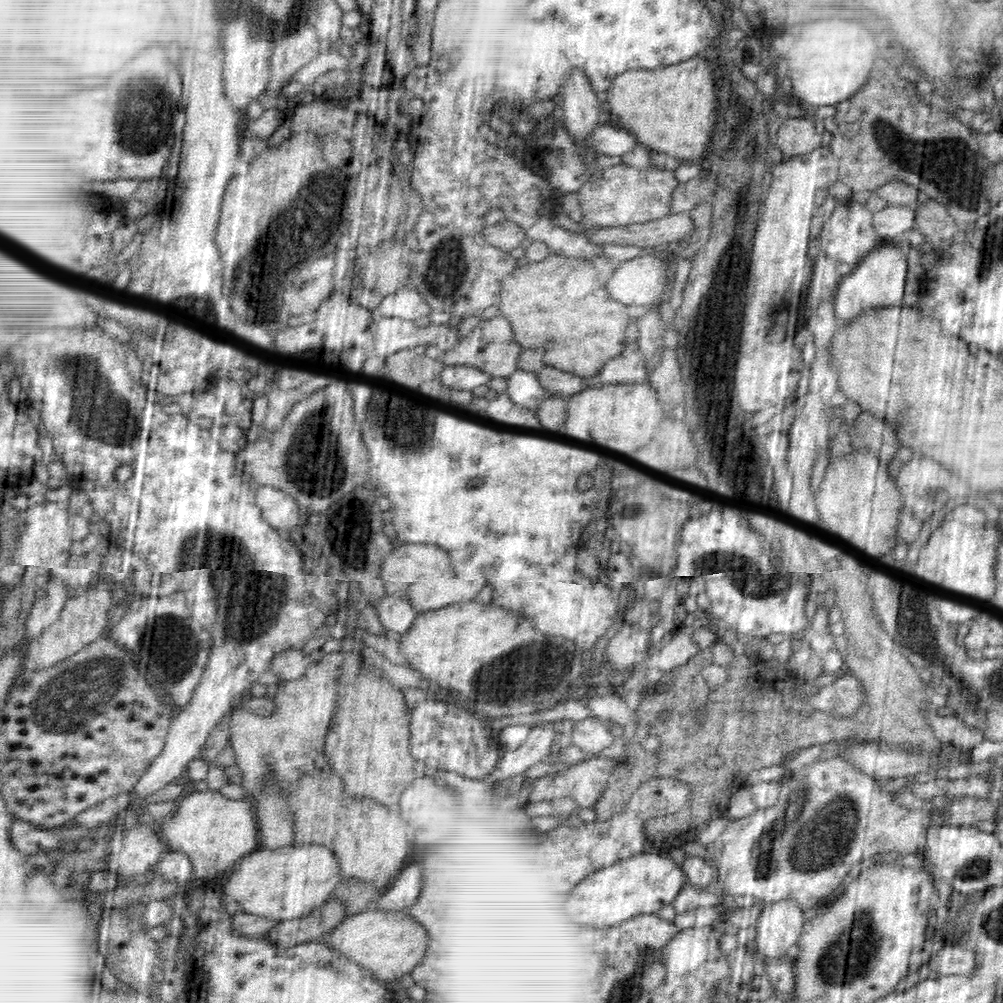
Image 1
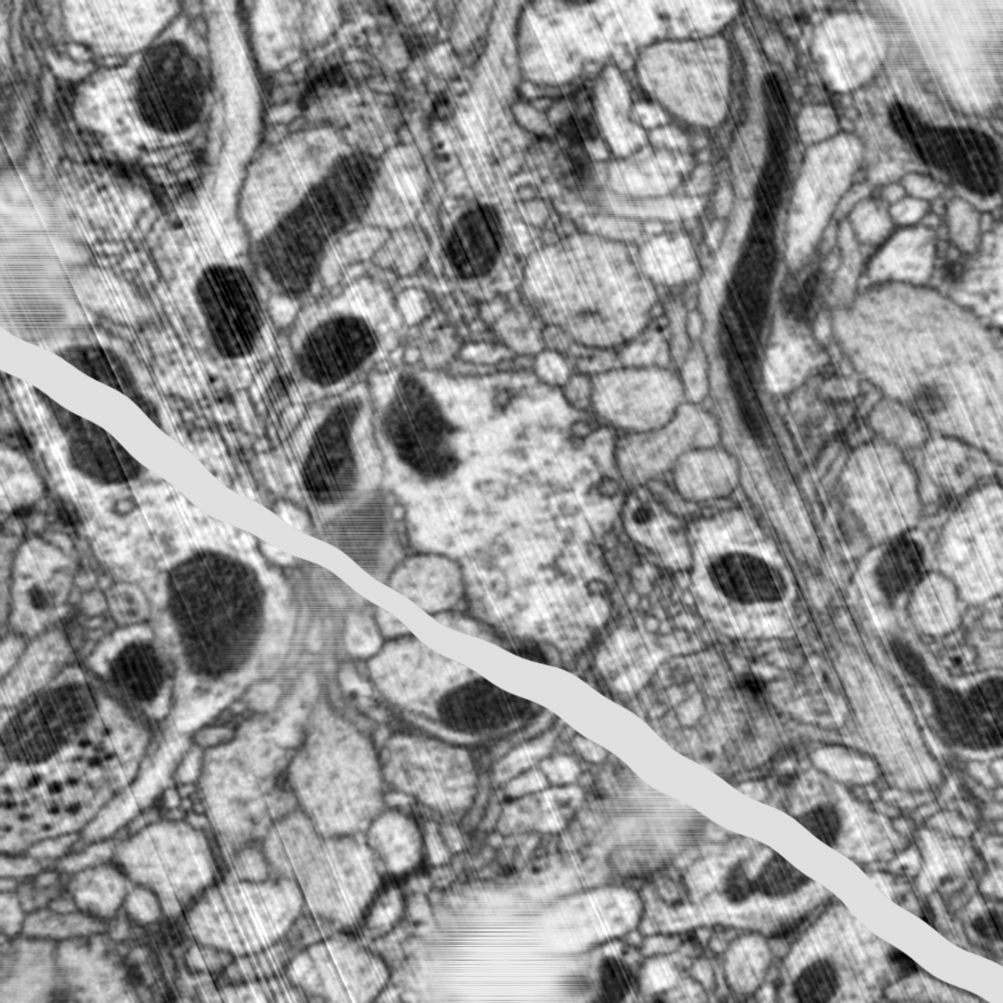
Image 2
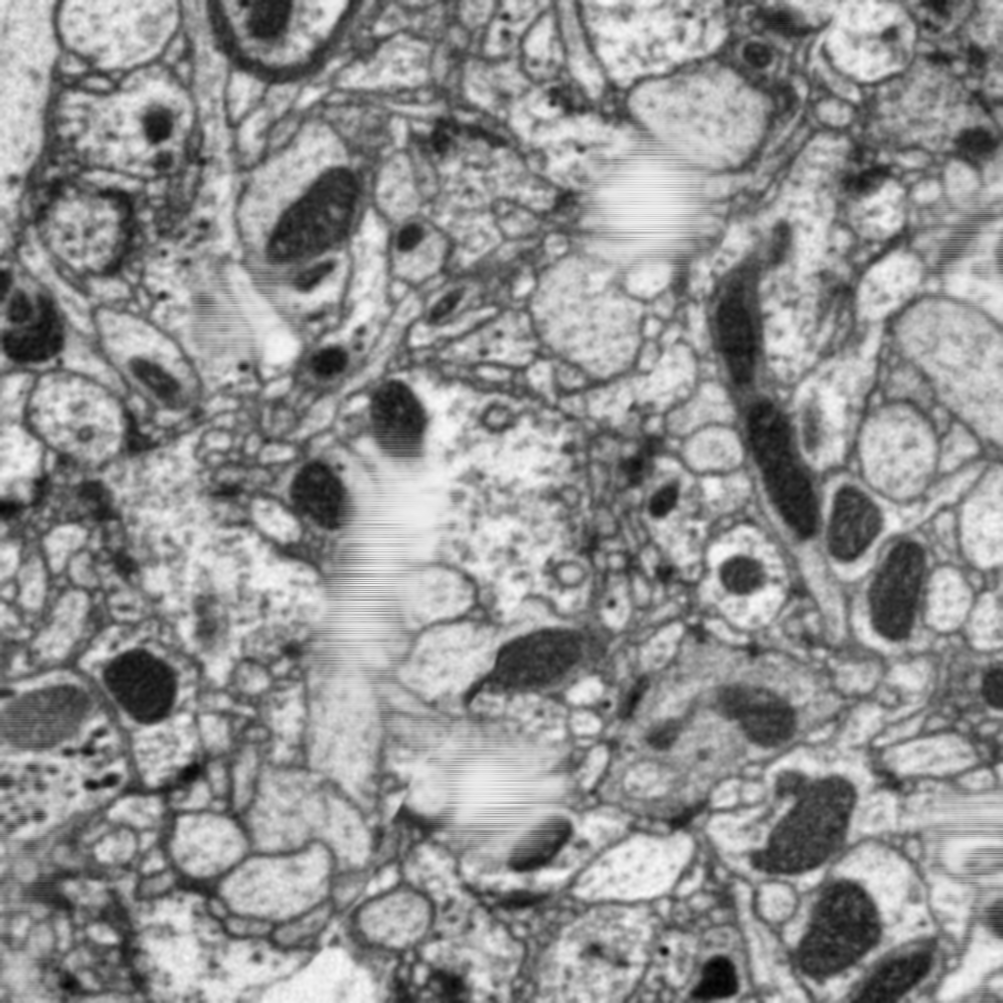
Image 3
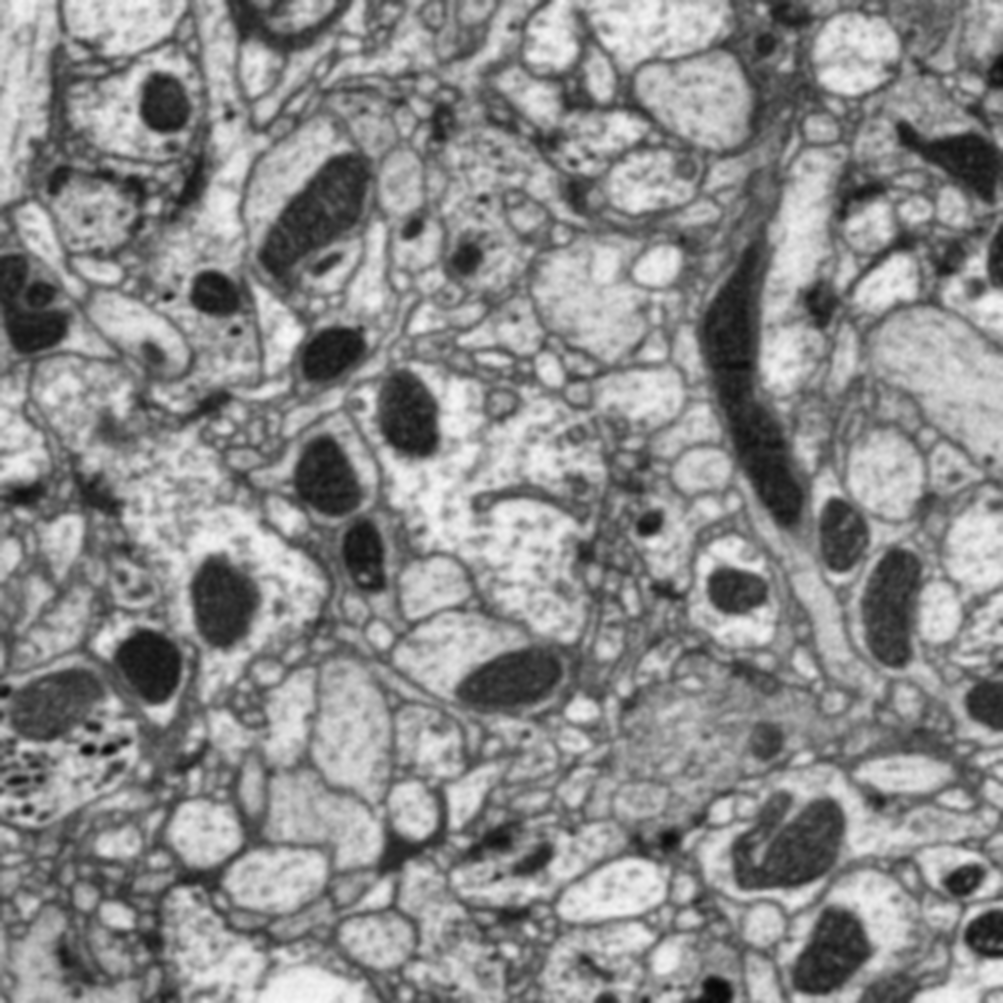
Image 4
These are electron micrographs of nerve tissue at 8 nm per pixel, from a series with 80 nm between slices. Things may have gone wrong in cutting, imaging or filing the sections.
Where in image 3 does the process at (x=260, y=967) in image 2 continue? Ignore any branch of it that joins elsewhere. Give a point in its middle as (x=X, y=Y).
(x=287, y=935)

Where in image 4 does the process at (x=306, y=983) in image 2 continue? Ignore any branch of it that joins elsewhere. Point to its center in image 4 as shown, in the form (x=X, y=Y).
(x=381, y=942)

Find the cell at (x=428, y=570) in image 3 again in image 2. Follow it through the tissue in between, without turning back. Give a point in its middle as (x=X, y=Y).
(x=421, y=586)

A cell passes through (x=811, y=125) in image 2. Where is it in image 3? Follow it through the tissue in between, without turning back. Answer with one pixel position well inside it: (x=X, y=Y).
(x=835, y=114)

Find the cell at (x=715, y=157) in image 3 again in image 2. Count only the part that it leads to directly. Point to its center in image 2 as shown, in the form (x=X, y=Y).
(x=692, y=79)

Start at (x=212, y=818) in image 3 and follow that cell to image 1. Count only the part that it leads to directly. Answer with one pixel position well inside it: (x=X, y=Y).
(x=215, y=833)

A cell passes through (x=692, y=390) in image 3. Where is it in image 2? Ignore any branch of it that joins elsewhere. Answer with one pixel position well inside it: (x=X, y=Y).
(x=636, y=400)

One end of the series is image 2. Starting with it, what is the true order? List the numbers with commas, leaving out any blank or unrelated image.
2, 1, 4, 3

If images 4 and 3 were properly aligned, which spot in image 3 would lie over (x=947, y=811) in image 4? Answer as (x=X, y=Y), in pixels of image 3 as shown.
(x=955, y=797)

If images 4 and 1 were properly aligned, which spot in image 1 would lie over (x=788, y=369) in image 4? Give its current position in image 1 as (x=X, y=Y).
(x=767, y=381)

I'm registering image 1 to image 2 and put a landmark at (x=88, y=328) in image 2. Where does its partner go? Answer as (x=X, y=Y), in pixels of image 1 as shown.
(x=72, y=319)

